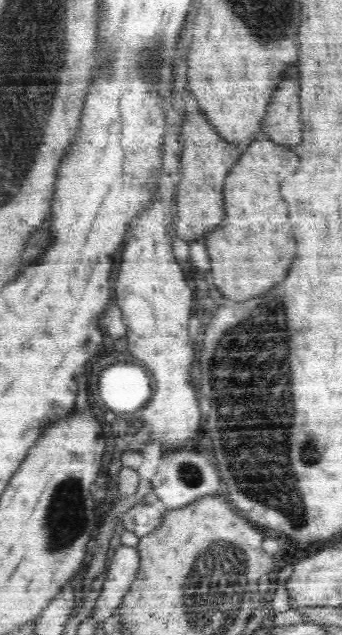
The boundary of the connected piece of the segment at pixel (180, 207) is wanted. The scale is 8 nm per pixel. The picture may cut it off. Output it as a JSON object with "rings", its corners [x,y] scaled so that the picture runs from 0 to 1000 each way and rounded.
{"rings":[[[567,173],[556,183],[541,183],[538,192],[529,192],[526,222],[538,233],[523,246],[532,280],[518,290],[523,306],[515,310],[515,369],[550,383],[591,375],[596,365],[608,365],[655,346],[655,280],[708,246],[708,236],[684,236],[684,230],[643,216],[643,209],[614,202],[608,192],[596,192],[585,173]]]}

